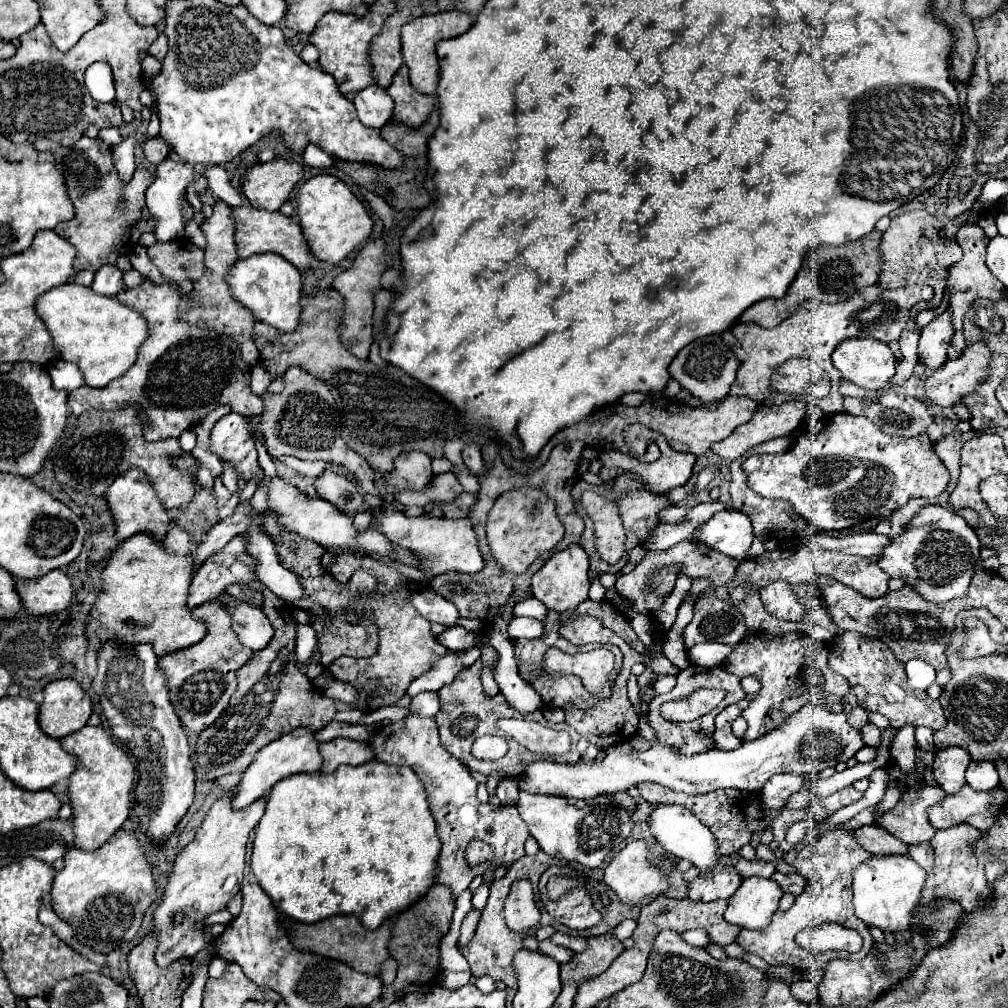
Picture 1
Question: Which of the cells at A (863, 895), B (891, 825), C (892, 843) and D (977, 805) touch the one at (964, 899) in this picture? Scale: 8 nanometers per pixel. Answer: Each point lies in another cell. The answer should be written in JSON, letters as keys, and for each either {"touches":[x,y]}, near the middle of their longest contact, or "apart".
{"A":{"touches":[923,886]},"B":{"touches":[932,836]},"C":"apart","D":{"touches":[951,826]}}

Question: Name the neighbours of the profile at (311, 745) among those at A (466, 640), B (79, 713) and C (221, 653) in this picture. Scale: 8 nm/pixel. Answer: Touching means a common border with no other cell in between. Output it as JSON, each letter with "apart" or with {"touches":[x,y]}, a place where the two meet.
{"A":"apart","B":"apart","C":"apart"}

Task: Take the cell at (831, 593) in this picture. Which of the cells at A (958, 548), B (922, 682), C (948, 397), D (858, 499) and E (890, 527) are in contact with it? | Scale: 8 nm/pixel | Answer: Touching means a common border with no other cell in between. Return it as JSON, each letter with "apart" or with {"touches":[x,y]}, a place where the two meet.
{"A":{"touches":[917,593]},"B":{"touches":[925,661]},"C":"apart","D":"apart","E":"apart"}

